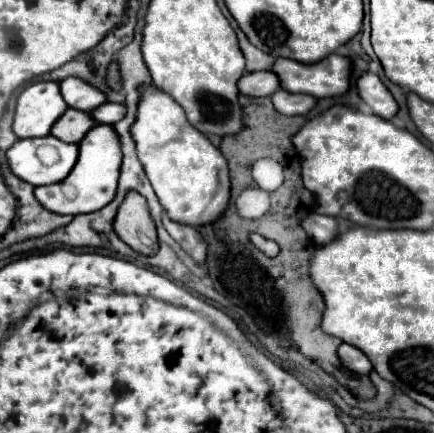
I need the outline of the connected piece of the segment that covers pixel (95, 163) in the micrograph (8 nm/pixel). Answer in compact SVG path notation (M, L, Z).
M98 124L94 126L82 140L80 140L80 156L72 172L58 184L38 186L34 190L36 200L50 212L62 214L62 212L96 212L110 204L118 190L118 178L120 178L120 166L122 166L122 146L118 144L118 134L114 132L114 126L110 124Z

